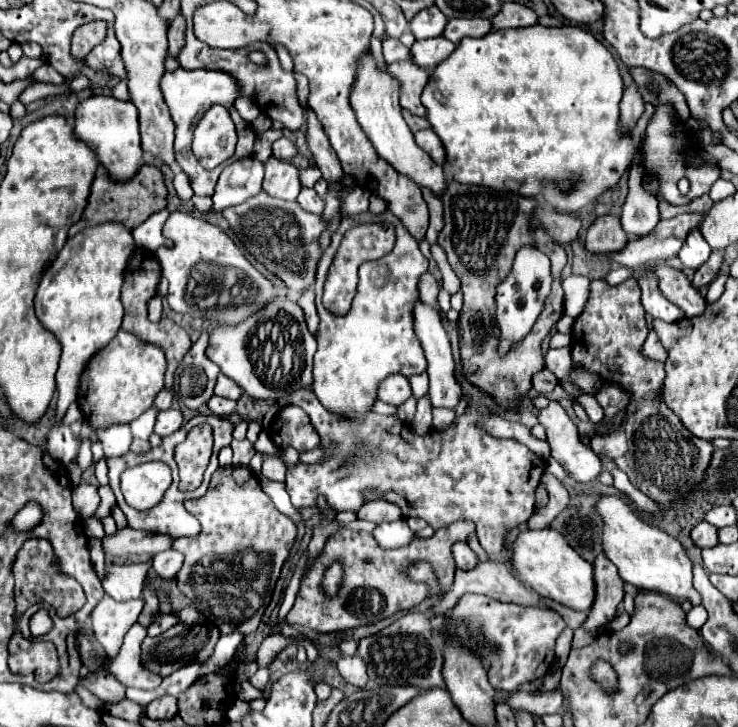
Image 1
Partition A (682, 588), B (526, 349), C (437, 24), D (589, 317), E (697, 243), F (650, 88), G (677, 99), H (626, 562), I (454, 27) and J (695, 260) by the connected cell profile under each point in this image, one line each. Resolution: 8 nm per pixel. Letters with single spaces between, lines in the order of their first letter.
A H
B
C
D
E J
F G
I

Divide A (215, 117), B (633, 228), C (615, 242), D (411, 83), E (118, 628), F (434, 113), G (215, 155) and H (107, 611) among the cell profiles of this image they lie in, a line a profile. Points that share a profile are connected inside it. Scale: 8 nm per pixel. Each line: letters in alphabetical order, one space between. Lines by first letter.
A G
B
C
D
E H
F

